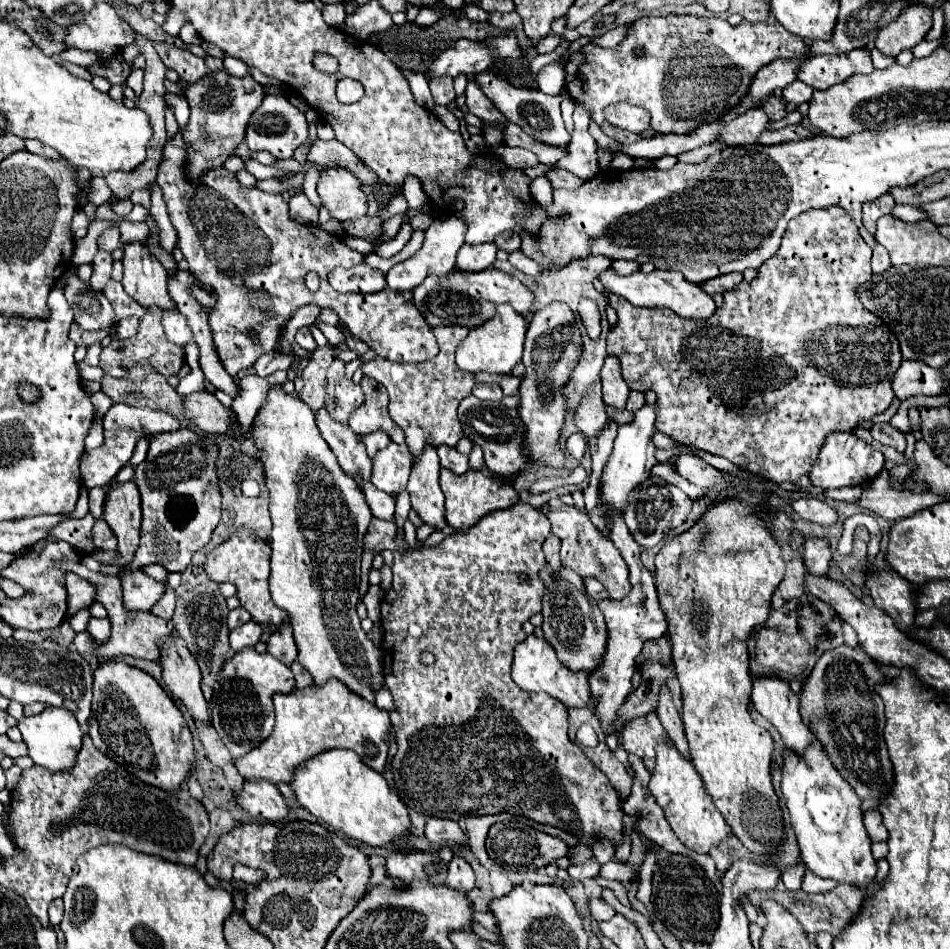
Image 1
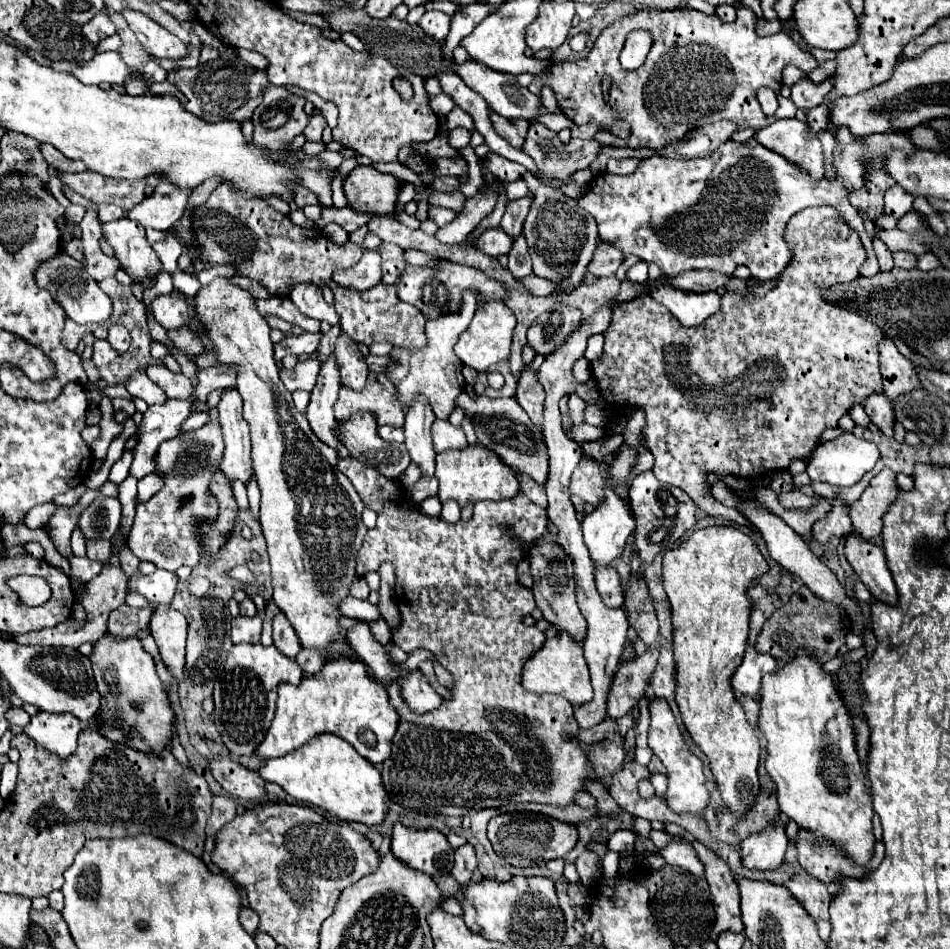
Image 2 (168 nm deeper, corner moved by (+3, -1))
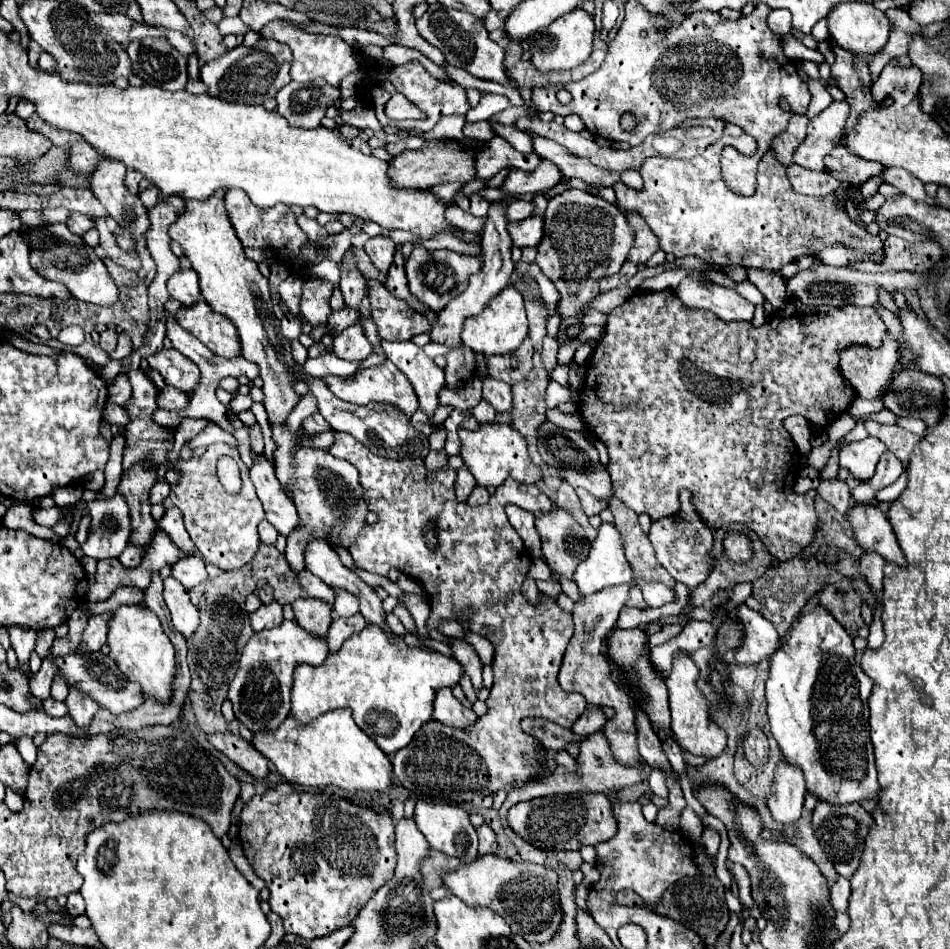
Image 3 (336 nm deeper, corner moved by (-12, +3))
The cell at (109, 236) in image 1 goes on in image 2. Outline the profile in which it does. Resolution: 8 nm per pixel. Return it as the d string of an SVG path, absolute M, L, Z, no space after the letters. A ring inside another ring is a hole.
M103 203L103 205L99 205L99 221L101 223L115 221L121 215L125 215L125 211L119 205L115 205L115 203Z

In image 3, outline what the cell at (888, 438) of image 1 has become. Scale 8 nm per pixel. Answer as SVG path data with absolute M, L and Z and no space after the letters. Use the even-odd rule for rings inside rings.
M890 333L884 335L884 345L878 351L850 347L842 353L842 373L862 399L882 399L890 389L896 365L896 341Z

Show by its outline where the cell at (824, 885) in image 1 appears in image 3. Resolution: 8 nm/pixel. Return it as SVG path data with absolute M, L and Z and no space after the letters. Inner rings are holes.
M822 801L816 805L814 815L812 815L812 827L814 827L814 837L818 839L820 847L824 853L828 853L828 859L832 861L834 869L850 879L860 863L860 855L864 851L864 839L874 825L874 819L870 813L866 813L860 805L848 805L848 807L832 807L824 805Z

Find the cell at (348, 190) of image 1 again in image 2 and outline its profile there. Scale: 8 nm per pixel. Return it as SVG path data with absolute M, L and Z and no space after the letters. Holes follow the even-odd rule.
M359 165L343 183L345 197L355 211L391 213L397 203L401 179L389 173L381 173L375 167Z

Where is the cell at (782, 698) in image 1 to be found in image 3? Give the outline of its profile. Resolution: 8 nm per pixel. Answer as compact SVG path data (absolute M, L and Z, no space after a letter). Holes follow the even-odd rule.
M740 605L734 615L746 631L744 645L734 653L738 665L758 665L762 659L780 649L780 635L776 633L774 625L760 613L748 609L746 605Z

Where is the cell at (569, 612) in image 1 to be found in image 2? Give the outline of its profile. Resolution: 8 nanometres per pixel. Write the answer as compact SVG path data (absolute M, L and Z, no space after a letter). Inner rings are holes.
M545 539L537 541L537 545L529 547L531 575L533 575L533 595L537 601L537 607L543 611L543 617L551 621L553 625L565 629L577 643L583 643L585 639L585 619L577 607L575 599L575 579L573 579L573 561L567 557L567 553L557 543L549 543Z

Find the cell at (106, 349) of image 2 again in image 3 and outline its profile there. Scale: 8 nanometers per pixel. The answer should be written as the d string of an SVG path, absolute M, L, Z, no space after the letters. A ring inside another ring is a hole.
M106 329L102 335L100 335L100 347L106 351L106 353L112 353L116 349L116 343L118 343L118 333L114 329Z

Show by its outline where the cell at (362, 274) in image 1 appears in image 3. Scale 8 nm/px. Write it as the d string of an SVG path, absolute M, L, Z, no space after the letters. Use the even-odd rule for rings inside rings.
M374 237L374 239L368 239L366 245L364 245L364 251L368 253L368 257L372 259L372 263L376 265L376 269L380 273L388 273L392 261L394 261L394 251L396 251L396 245L390 237Z

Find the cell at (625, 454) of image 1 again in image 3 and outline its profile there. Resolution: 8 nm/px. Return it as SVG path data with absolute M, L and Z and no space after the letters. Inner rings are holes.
M602 523L598 527L598 535L592 541L590 555L586 561L582 561L574 573L574 583L578 585L582 595L592 595L608 585L618 585L618 583L632 583L632 569L626 559L626 541L614 523Z

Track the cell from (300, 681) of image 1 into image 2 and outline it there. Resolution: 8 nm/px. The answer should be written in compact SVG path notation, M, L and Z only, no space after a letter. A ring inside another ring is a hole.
M301 649L295 659L301 665L301 669L303 669L305 675L321 671L321 667L325 663L325 657L321 657L321 653L317 653L317 649Z

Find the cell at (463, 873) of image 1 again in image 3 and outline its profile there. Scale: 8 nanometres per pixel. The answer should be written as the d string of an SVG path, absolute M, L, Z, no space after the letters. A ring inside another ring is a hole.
M484 823L482 827L478 827L478 841L480 841L480 847L478 847L478 857L484 857L484 855L490 855L496 851L498 843L496 843L496 835L494 831Z

